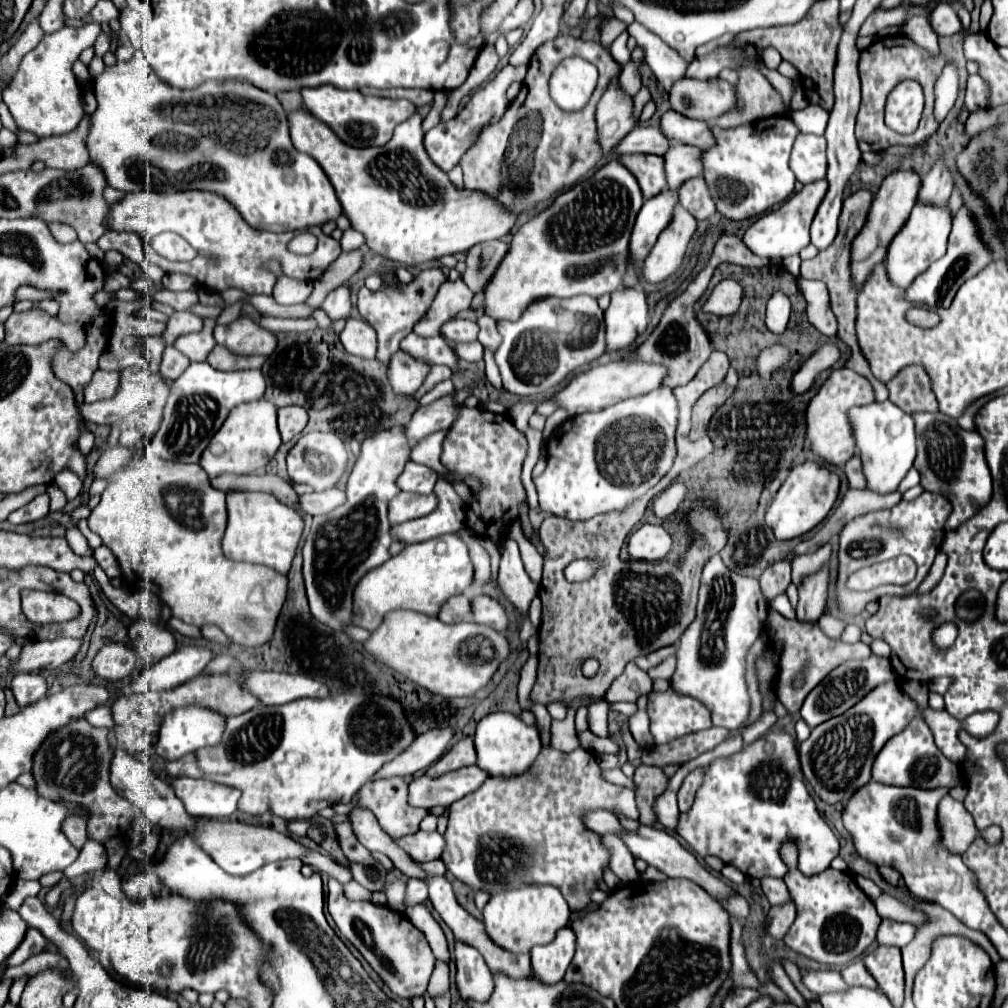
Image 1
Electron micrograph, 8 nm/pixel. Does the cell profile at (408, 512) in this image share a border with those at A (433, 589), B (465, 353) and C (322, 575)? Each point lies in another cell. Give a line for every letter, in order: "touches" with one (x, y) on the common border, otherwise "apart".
A: apart
B: apart
C: touches (387, 509)

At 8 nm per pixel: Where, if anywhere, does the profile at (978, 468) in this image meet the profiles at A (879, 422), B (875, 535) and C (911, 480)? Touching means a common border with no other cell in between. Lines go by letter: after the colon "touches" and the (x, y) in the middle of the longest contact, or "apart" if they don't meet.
A: touches (915, 438)
B: touches (948, 499)
C: touches (917, 472)

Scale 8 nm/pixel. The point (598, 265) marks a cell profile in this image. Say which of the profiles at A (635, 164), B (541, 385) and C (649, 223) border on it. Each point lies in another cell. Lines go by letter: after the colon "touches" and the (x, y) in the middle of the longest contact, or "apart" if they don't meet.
A: touches (631, 174)
B: touches (546, 298)
C: touches (629, 236)

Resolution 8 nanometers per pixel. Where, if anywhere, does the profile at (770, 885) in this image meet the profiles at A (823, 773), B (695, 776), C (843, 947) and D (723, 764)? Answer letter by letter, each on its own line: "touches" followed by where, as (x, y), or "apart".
A: apart
B: apart
C: touches (787, 889)
D: touches (772, 876)

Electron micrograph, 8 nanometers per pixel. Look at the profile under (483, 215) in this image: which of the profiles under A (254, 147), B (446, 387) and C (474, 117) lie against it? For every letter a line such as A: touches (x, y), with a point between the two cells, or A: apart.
A: touches (316, 161)
B: apart
C: touches (430, 156)

